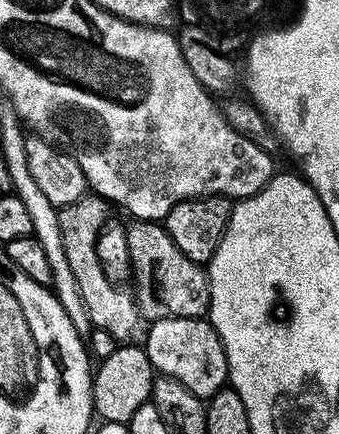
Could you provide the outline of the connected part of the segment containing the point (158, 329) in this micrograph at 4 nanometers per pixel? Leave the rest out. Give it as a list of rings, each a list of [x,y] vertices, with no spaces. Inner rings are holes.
[[[170,317],[157,319],[151,324],[148,340],[142,343],[144,351],[150,357],[153,368],[174,381],[182,381],[190,393],[205,401],[214,393],[225,390],[228,383],[228,358],[222,341],[207,318]]]

